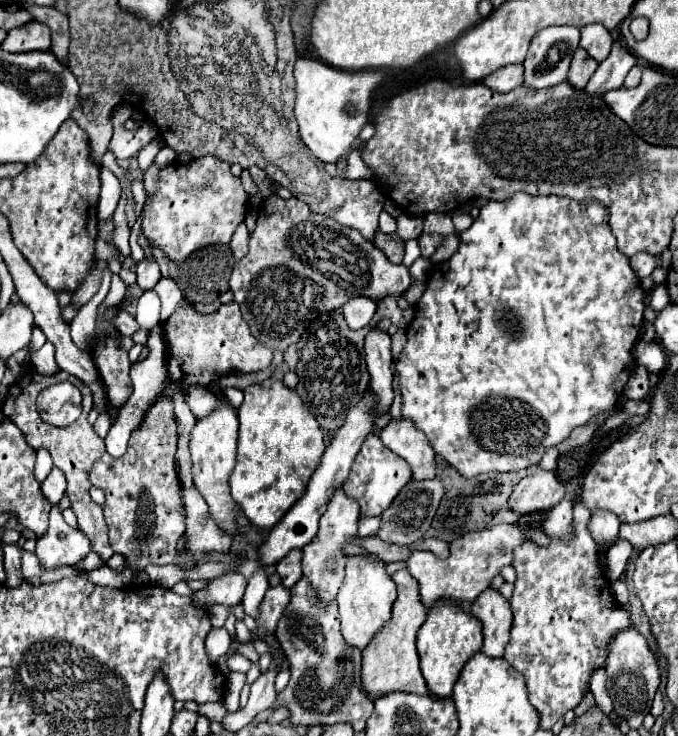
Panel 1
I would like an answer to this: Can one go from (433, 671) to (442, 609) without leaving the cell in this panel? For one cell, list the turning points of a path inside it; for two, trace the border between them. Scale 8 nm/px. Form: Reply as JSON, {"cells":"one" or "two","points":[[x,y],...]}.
{"cells":"one","points":[[434,671],[440,657],[447,643]]}

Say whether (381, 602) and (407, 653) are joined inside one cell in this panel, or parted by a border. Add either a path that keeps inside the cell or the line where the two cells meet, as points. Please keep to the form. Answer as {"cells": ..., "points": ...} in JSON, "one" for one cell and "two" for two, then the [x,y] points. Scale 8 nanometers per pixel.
{"cells":"two","points":[[362,651],[372,643],[376,633],[390,620],[392,607],[397,599],[397,589],[392,576]]}

